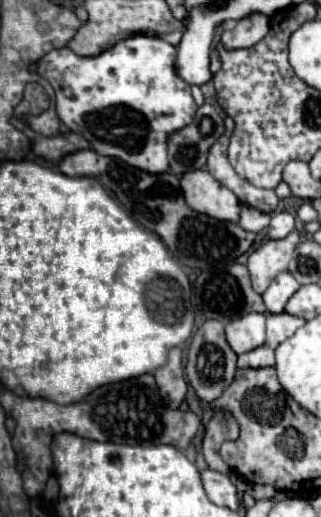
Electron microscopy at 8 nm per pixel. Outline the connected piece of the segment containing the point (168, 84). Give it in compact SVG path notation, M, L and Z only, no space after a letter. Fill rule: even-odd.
M135 33L135 35L131 35L131 37L123 39L123 41L119 41L119 43L113 45L111 49L107 49L107 51L95 55L95 57L79 57L79 55L71 53L71 49L63 47L63 49L53 49L53 51L49 51L47 55L43 55L37 65L39 65L39 67L37 67L37 73L39 73L41 77L45 77L45 79L51 83L51 87L55 89L55 95L57 95L57 115L59 115L59 119L61 119L73 133L83 135L99 155L123 159L125 163L129 163L129 165L133 165L133 167L137 167L137 169L143 169L143 171L147 171L147 173L163 173L163 171L167 171L167 165L169 165L169 163L167 163L167 135L173 133L173 131L183 129L185 125L189 125L189 123L193 121L193 117L195 117L195 111L197 111L197 103L195 103L195 99L193 99L193 95L191 95L191 85L189 85L187 81L183 81L183 79L177 75L177 71L175 71L175 47L173 47L173 45L169 45L167 41L163 41L163 39L159 39L159 37L151 37L151 35L145 35L145 33Z

